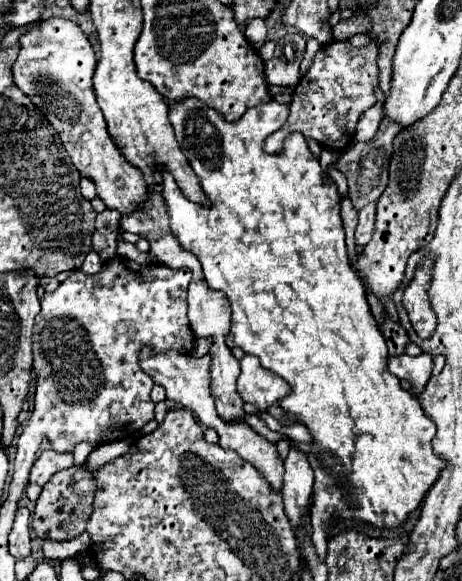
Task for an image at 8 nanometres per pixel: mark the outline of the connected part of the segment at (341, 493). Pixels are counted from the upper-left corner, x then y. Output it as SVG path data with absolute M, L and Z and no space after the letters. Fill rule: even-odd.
M194 96L170 102L168 116L170 116L170 122L174 126L178 146L184 152L184 156L188 158L192 170L196 172L196 176L200 180L200 186L202 186L206 198L210 200L210 204L190 202L182 194L180 186L170 176L170 172L164 172L164 170L162 170L162 198L166 202L166 214L170 218L172 234L176 236L176 240L180 242L182 248L192 252L200 260L208 286L214 288L214 290L224 292L224 296L230 302L232 326L230 326L229 333L226 336L226 345L230 349L238 347L242 348L246 354L258 356L262 368L276 372L278 376L282 376L290 384L292 392L290 392L288 398L284 398L280 402L280 406L286 412L294 414L298 418L298 422L306 424L306 428L314 436L312 450L308 452L308 460L310 460L310 466L312 466L314 476L316 476L316 482L314 482L314 488L316 488L314 490L314 506L312 506L312 526L314 526L312 544L316 548L318 558L324 560L326 536L324 536L324 524L322 522L328 520L328 516L340 516L342 520L350 520L350 516L352 516L352 518L368 522L368 524L372 524L376 528L380 528L380 526L396 528L422 502L422 498L426 496L428 488L434 484L434 480L438 476L438 470L444 464L440 460L436 460L436 456L432 452L432 446L430 446L430 442L434 438L434 432L436 432L434 422L422 410L418 398L412 396L412 392L402 390L400 388L400 380L396 376L392 376L388 372L388 368L386 368L386 364L388 364L386 342L384 342L384 338L382 338L382 334L378 330L378 324L376 324L376 320L374 320L374 316L370 312L364 284L360 282L358 274L354 272L354 268L350 264L350 258L348 258L348 252L346 252L344 228L342 228L342 218L340 218L340 194L336 190L336 184L332 180L324 180L324 172L322 172L322 166L320 166L318 158L310 152L310 148L306 144L306 138L300 136L300 134L298 134L298 138L288 136L284 140L286 146L284 146L284 150L280 154L266 154L264 152L264 140L284 124L284 120L288 118L288 108L290 108L288 104L280 104L276 100L270 100L268 104L260 104L260 106L248 108L238 122L224 122L220 112L216 112L210 106L206 106L202 100L198 100Z

